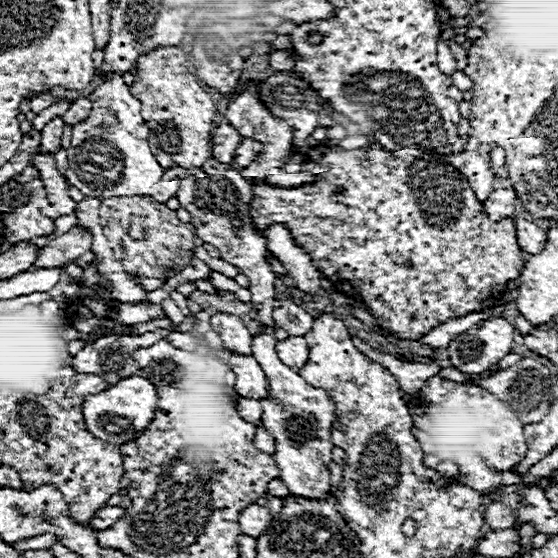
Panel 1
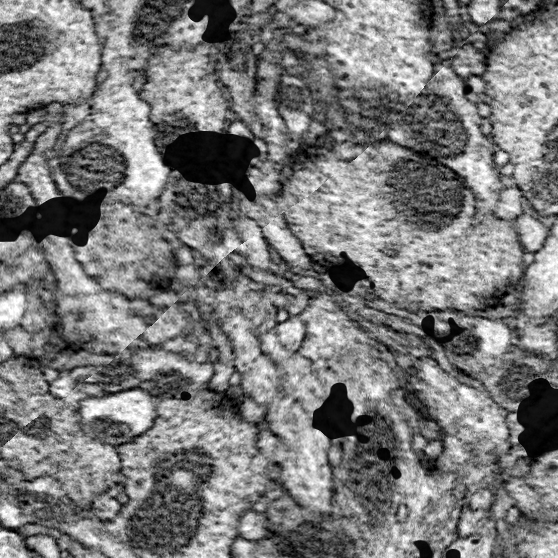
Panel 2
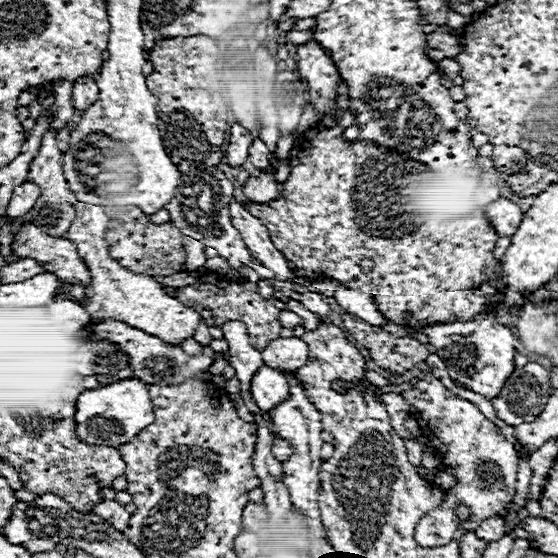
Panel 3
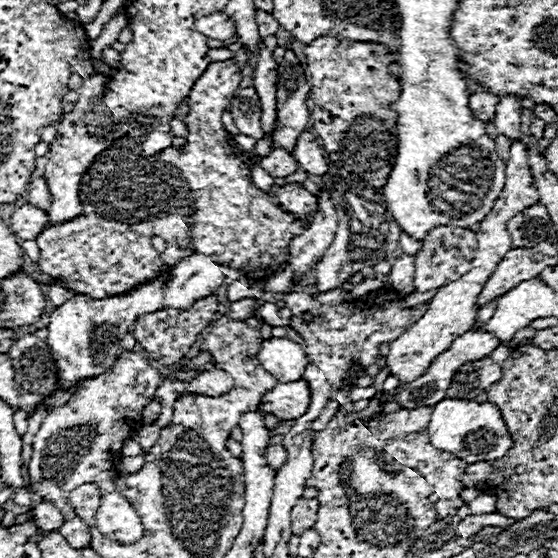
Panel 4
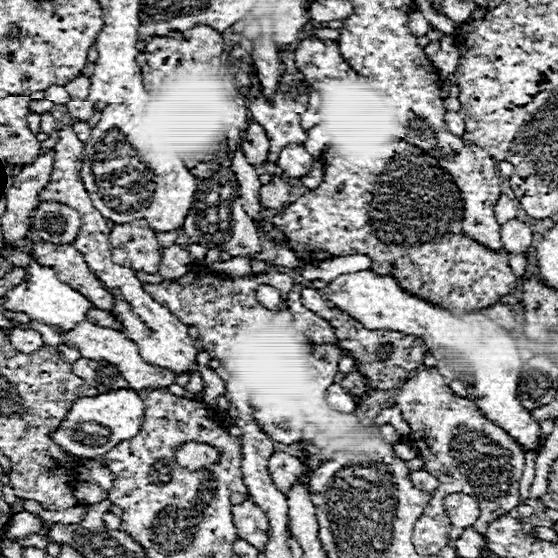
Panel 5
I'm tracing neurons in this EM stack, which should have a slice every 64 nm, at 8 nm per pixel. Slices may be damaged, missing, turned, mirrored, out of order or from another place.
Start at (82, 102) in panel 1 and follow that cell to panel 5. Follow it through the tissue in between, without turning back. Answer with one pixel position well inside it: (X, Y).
(78, 90)

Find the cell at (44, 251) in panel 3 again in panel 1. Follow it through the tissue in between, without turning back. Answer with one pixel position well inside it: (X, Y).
(27, 222)

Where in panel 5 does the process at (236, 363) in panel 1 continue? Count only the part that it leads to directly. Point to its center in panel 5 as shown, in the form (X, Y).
(283, 420)

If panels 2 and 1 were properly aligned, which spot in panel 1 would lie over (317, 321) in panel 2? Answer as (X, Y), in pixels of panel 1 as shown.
(321, 349)

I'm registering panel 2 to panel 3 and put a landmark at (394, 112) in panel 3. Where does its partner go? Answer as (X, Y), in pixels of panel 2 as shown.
(425, 120)

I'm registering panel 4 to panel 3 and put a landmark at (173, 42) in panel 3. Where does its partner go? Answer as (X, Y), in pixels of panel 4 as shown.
(358, 45)

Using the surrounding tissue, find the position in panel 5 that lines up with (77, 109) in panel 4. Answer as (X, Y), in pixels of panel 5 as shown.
(448, 129)

